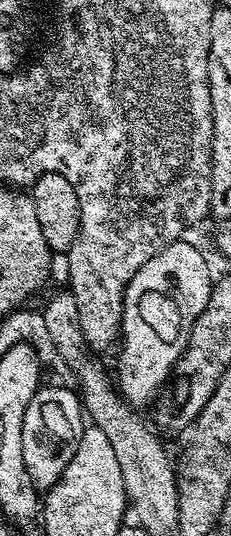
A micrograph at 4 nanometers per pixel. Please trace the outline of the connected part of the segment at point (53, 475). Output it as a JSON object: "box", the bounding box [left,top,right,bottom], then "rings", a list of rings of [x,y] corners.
{"box":[23,384,87,492],"rings":[[[45,384],[37,389],[23,418],[23,457],[38,492],[49,491],[63,476],[64,469],[75,456],[86,427],[87,418],[76,389],[68,390],[58,384]]]}

